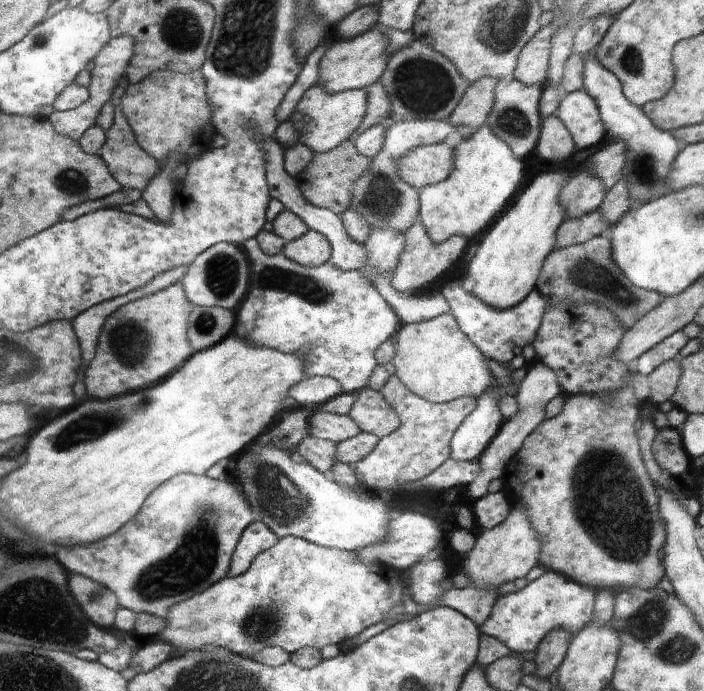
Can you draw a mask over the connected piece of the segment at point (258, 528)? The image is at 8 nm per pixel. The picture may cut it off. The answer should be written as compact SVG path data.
M254 521L241 536L241 540L236 547L235 556L232 559L230 577L241 575L250 570L251 564L267 548L274 547L279 539L264 521Z

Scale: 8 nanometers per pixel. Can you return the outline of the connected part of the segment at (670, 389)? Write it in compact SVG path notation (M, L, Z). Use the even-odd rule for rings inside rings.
M676 358L660 364L649 374L650 396L647 400L655 405L670 400L682 374L681 362Z

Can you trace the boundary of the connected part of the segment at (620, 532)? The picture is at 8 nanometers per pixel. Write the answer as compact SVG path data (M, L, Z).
M631 376L627 386L615 393L569 395L562 412L555 418L543 420L501 477L511 505L524 503L529 508L533 525L543 536L539 564L548 571L572 576L572 580L596 592L599 588L615 593L632 587L649 589L657 587L658 581L667 577L663 566L667 534L659 515L656 484L648 472L644 450L639 443L640 428L636 428L636 424L640 424L643 404L636 399Z

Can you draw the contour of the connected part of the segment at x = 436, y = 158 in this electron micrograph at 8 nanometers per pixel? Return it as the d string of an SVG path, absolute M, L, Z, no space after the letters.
M444 142L413 148L395 165L404 181L423 189L444 180L450 174L454 160L455 148Z

